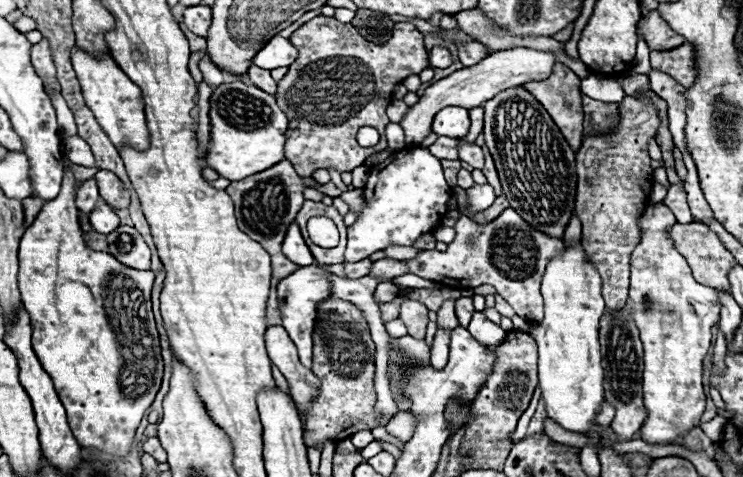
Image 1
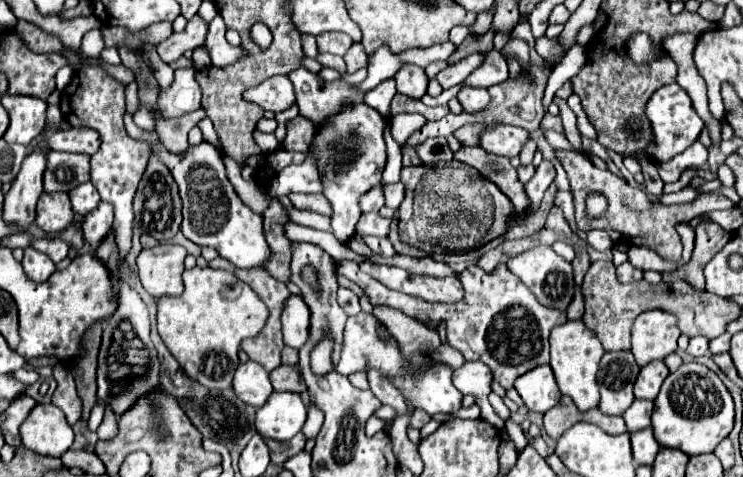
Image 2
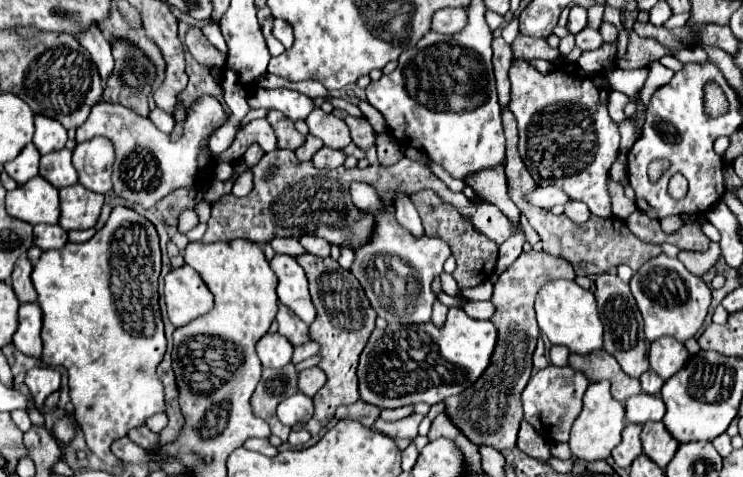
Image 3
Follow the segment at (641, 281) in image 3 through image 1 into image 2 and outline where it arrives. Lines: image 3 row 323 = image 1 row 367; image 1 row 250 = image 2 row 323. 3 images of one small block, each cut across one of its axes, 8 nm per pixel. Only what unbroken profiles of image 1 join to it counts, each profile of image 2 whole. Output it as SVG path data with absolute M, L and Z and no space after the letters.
M664 310L642 312L632 324L632 352L640 366L652 360L664 360L678 348L678 320Z

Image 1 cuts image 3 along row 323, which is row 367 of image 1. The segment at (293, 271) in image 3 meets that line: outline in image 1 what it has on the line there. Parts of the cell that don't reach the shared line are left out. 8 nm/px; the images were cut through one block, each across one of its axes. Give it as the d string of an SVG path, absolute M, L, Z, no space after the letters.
M310 264L310 266L304 266L302 270L290 274L288 278L284 278L278 284L278 300L280 300L280 310L282 310L282 326L286 328L286 332L292 338L292 342L296 344L302 366L306 366L308 370L312 368L312 332L314 332L316 304L322 298L330 296L330 282L328 282L326 274L330 274L330 272L326 272L324 268L320 268L316 264Z

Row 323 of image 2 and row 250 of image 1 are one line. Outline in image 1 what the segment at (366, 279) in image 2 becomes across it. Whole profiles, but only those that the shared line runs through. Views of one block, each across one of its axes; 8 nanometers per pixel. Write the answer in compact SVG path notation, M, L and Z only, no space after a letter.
M506 208L494 222L490 222L490 226L478 226L470 218L462 216L456 224L456 238L448 244L448 250L422 250L416 258L404 260L404 264L420 278L434 280L456 290L490 284L508 304L512 304L518 316L528 322L540 322L544 318L540 280L546 264L554 256L562 254L562 248L562 240L538 234L538 230L534 230L528 222L522 222L514 210Z

